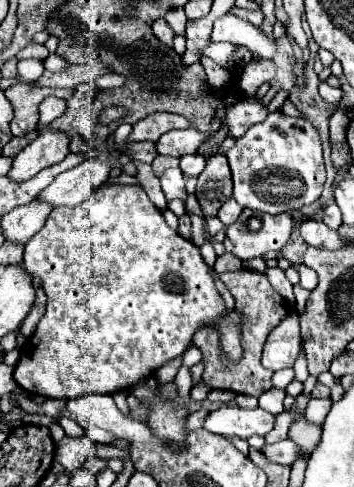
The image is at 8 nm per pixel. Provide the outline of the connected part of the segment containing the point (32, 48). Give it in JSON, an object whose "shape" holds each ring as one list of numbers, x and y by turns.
{"shape":[[30,42,25,48,23,48,17,55,18,60,23,59,39,59,44,60,49,55,47,49,44,49,43,45]]}

